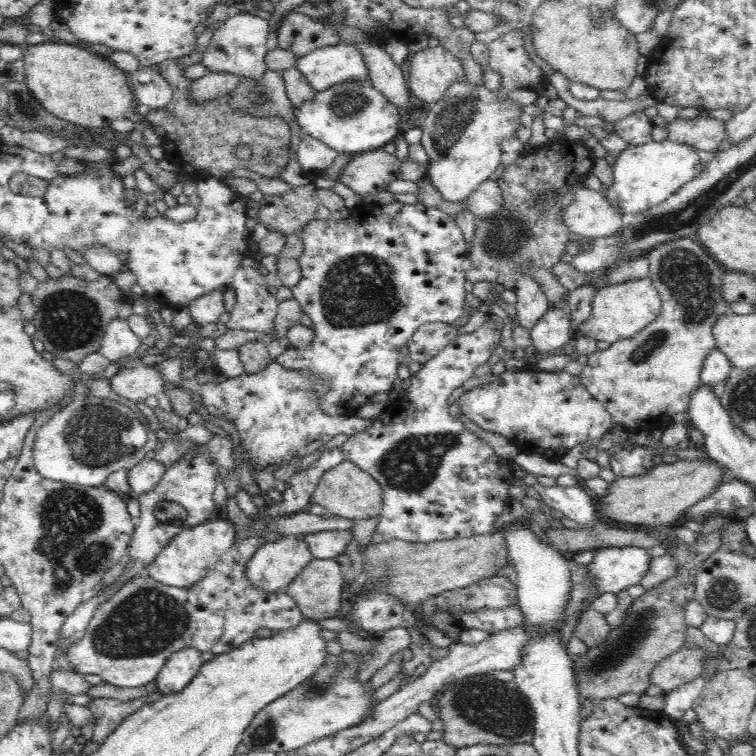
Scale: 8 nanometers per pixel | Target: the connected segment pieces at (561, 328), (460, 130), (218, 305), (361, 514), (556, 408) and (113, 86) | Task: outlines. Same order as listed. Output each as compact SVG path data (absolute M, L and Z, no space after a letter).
M552 305L531 328L531 341L538 354L551 355L562 347L569 347L571 320L564 310Z
M464 78L464 81L453 83L441 100L426 104L428 108L422 116L421 144L430 159L429 181L446 202L465 201L479 184L488 180L496 172L504 156L500 144L506 138L516 136L517 129L523 124L519 122L519 117L523 116L523 107L509 98L503 102L503 98L499 98L497 93L488 90L484 82L483 86L472 85Z
M212 290L210 294L202 294L187 304L189 315L193 320L193 328L219 322L224 314L224 291Z
M346 460L322 475L313 492L312 502L323 506L328 515L360 520L361 518L378 517L383 508L382 498L380 483L354 462Z
M524 368L518 372L509 372L506 370L499 378L501 378L501 382L495 381L493 383L482 384L466 391L458 399L459 408L461 414L472 420L474 424L477 424L484 430L505 436L520 452L524 451L525 453L539 454L550 460L564 460L565 454L570 450L574 450L576 445L586 442L586 440L608 437L608 431L612 428L613 424L611 414L588 392L588 389L582 384L581 377L574 377L568 372L565 372L564 369L561 372L541 372L540 370L534 372L533 370Z
M39 43L27 45L23 56L25 64L25 84L30 88L34 99L54 117L66 120L82 128L104 129L110 127L114 120L124 117L129 106L136 105L128 74L114 64L104 61L104 56L94 56L75 44Z

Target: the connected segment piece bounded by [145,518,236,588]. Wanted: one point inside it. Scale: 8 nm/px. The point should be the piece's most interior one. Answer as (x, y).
(185, 560)

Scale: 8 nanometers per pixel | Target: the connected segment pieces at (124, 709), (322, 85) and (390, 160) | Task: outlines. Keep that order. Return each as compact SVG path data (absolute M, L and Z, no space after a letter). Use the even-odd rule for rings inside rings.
M114 698L92 699L88 708L94 713L96 722L94 723L91 740L101 745L106 737L118 728L120 723L147 704L146 698L136 698L129 702L121 702L114 700Z
M342 42L299 57L296 67L317 92L344 82L367 82L370 79L360 49Z
M383 148L376 149L353 155L338 180L364 197L386 190L398 180L402 164L395 154L388 154Z

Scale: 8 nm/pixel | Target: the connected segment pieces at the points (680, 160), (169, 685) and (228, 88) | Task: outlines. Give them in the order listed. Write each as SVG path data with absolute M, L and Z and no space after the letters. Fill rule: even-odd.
M650 141L641 146L630 145L618 153L613 169L613 183L606 189L606 199L626 218L664 202L671 194L699 174L700 152L680 142Z
M187 647L170 656L155 680L158 692L168 695L184 690L192 678L198 675L203 664L201 654L196 649Z
M228 72L208 73L196 79L190 86L190 100L206 103L232 93L244 76Z

